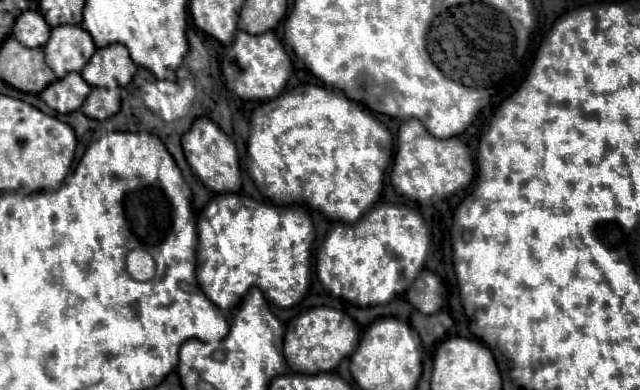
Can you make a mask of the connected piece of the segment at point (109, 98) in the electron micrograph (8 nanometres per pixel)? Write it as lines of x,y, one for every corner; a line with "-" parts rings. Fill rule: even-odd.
92,87
90,97
84,101
84,115
104,121
120,111
121,92
125,87

